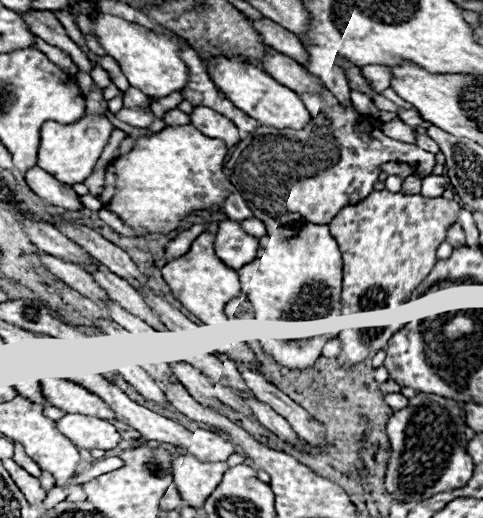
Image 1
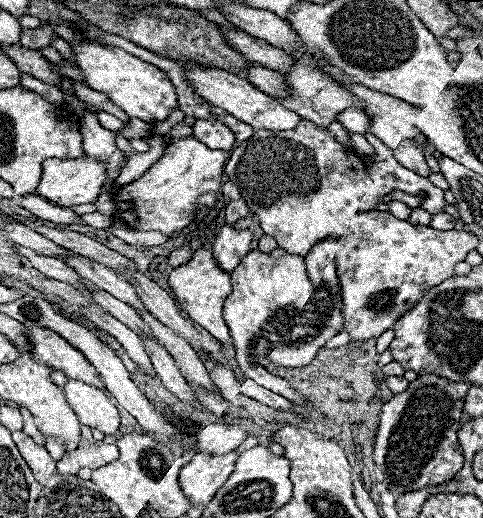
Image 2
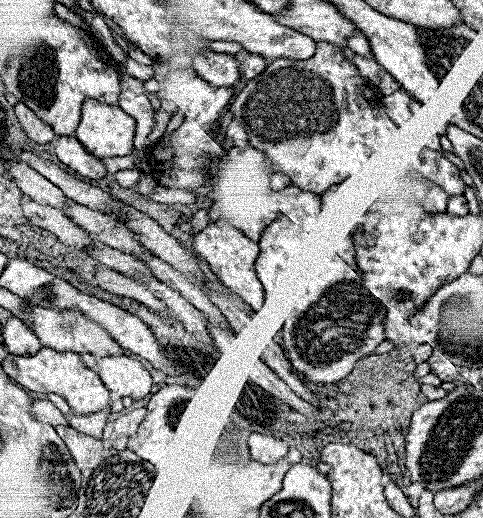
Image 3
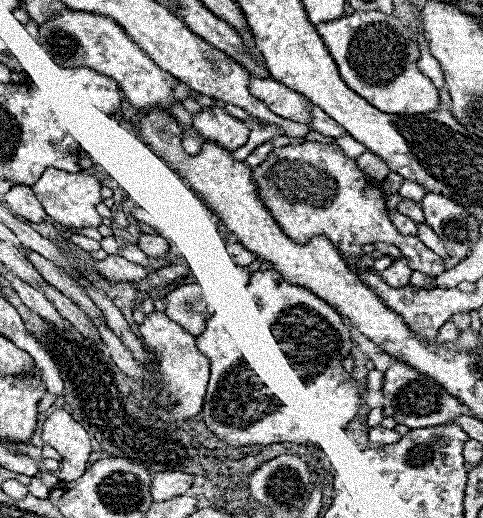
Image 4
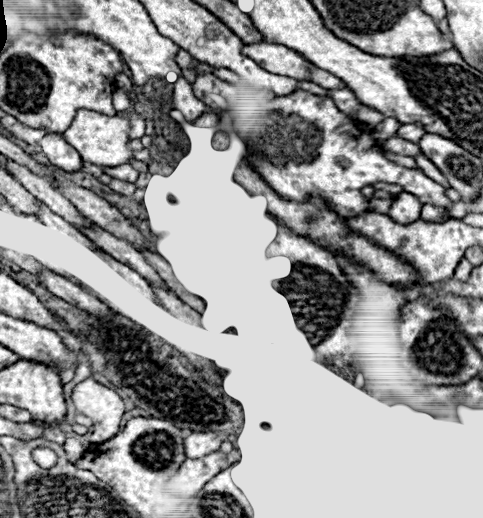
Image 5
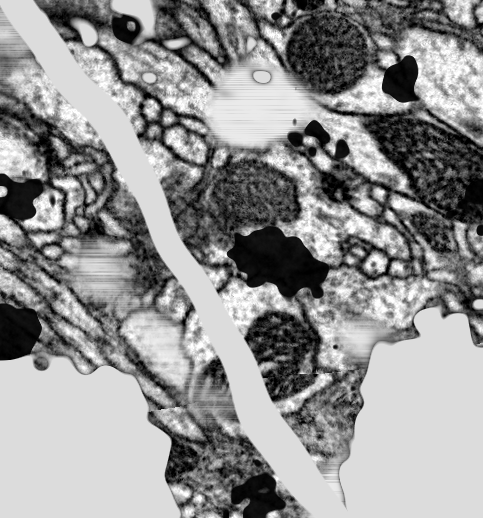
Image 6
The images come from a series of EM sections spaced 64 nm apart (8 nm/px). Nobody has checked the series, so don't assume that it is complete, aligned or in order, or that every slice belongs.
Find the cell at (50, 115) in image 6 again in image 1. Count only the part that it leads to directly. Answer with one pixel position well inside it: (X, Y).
(151, 62)

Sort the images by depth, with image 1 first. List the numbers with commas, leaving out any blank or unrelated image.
1, 2, 3, 6, 5, 4

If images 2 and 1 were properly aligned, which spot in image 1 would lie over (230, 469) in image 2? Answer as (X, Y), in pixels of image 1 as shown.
(222, 476)

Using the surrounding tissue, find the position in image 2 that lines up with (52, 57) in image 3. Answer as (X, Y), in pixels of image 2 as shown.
(12, 126)

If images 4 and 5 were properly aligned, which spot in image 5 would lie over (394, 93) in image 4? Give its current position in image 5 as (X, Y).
(386, 35)

